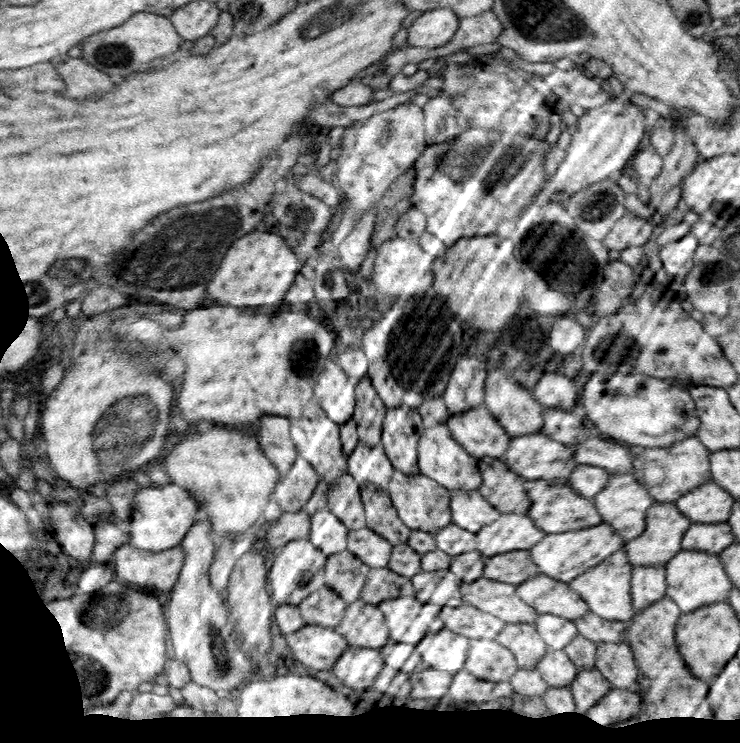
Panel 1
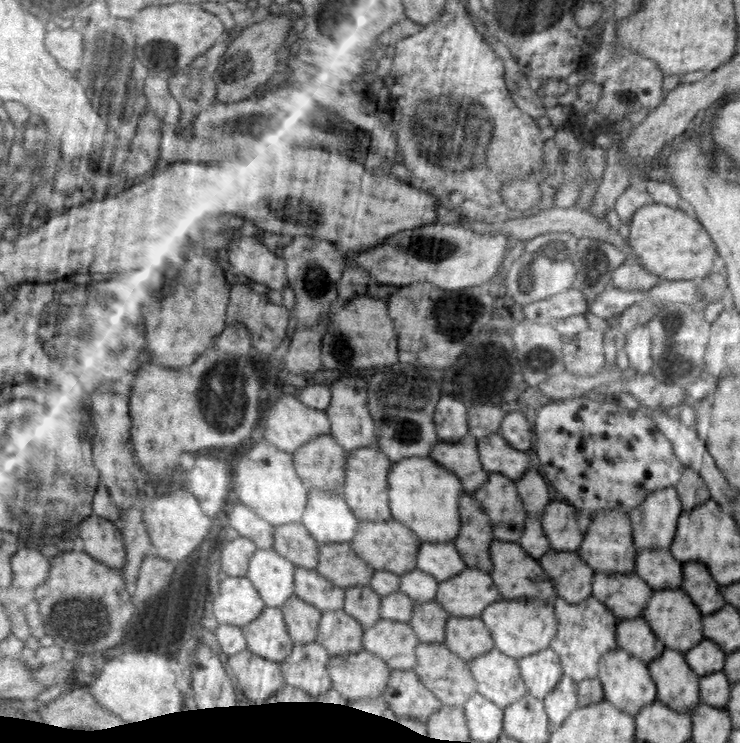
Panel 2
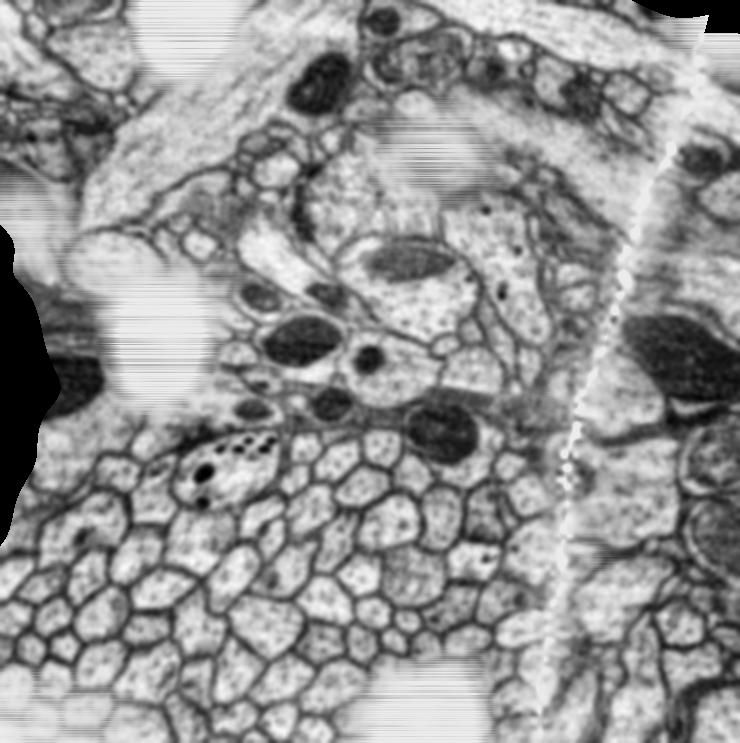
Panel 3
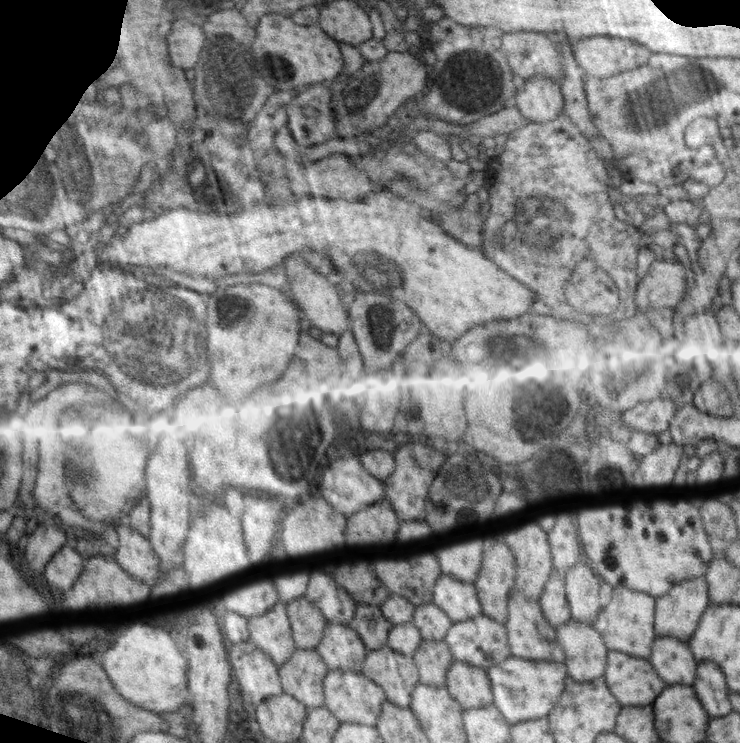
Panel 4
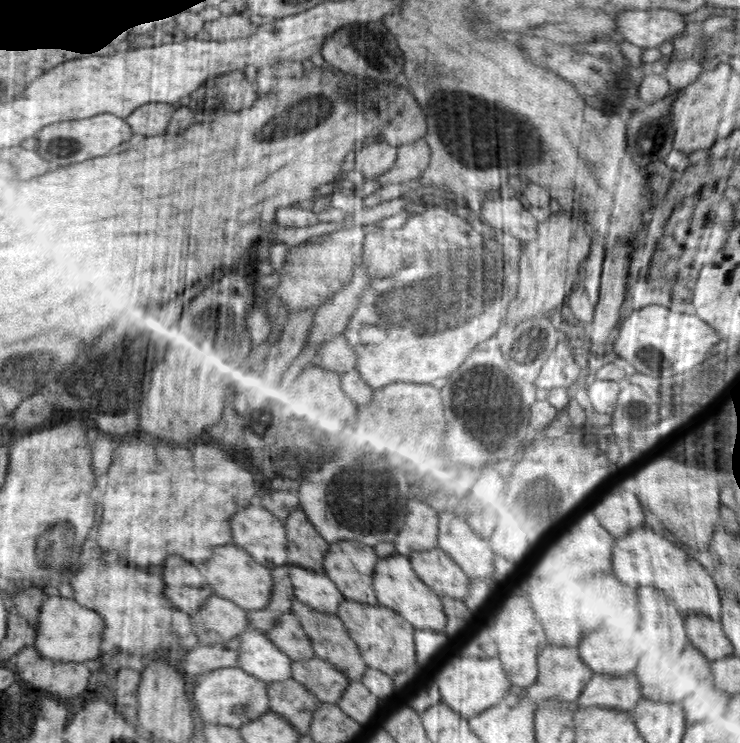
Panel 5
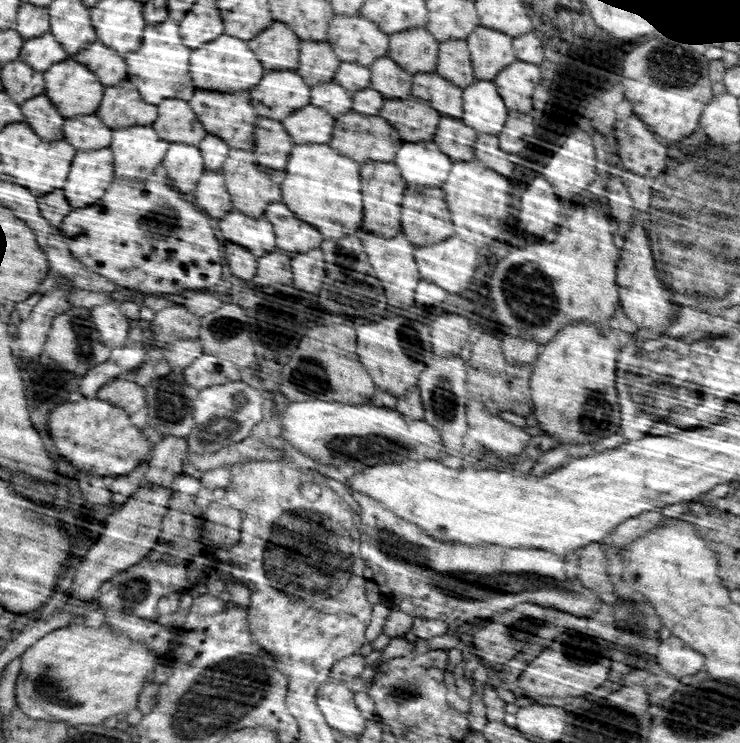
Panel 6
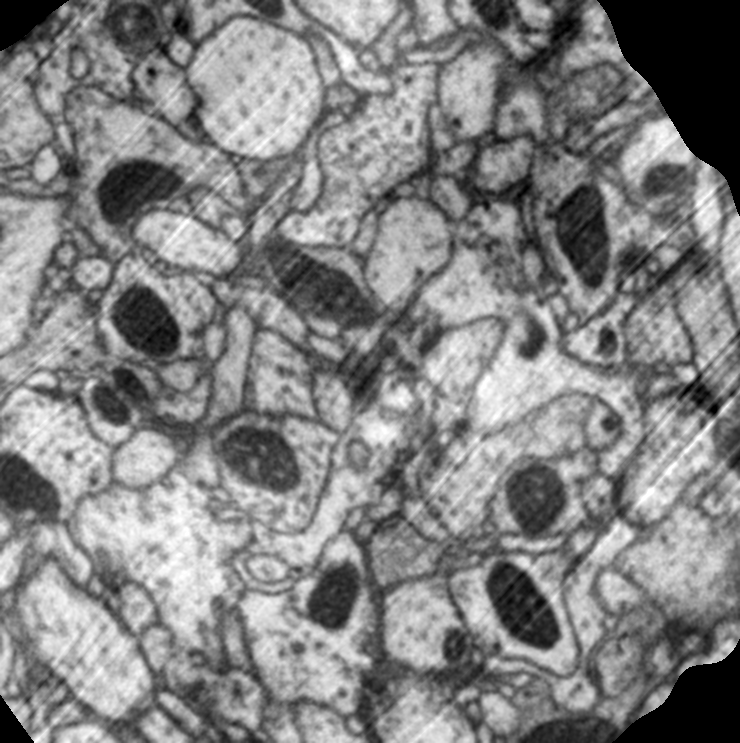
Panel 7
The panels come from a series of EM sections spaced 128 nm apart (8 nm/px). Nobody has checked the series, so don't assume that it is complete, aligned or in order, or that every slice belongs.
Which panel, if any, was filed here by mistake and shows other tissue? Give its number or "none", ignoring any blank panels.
7

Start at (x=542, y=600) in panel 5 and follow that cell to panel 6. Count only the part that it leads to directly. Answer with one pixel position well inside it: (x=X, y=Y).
(x=138, y=151)

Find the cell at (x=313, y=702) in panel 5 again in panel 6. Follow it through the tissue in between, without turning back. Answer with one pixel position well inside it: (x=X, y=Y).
(x=452, y=65)

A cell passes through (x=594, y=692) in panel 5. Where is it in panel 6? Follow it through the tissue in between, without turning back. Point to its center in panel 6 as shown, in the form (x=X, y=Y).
(x=109, y=67)

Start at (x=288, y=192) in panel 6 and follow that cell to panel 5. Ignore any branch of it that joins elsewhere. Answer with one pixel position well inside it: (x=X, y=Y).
(x=399, y=587)

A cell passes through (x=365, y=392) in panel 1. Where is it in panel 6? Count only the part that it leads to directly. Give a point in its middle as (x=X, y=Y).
(x=423, y=217)

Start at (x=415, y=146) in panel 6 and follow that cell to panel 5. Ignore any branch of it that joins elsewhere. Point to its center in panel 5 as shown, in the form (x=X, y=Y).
(x=317, y=590)

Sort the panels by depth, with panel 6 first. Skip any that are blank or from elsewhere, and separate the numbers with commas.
6, 2, 4, 3, 1, 5

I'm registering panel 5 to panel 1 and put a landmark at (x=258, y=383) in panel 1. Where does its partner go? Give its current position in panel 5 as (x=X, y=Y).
(x=170, y=533)

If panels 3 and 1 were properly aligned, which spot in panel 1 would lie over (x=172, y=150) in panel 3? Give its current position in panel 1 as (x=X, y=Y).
(x=669, y=80)

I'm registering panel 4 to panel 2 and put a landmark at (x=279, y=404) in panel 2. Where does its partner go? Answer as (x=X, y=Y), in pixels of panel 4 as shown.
(x=343, y=467)

